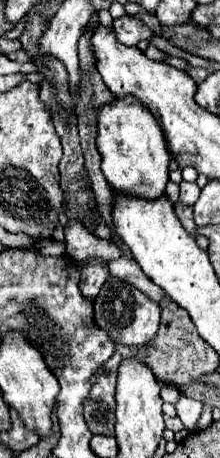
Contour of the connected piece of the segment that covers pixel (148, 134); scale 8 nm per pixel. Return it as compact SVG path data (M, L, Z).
M126 97L116 99L112 105L104 105L98 113L98 123L96 145L102 155L102 173L110 187L120 195L132 195L146 201L166 197L170 153L164 133L160 133L160 125L152 119L152 113L134 97Z

